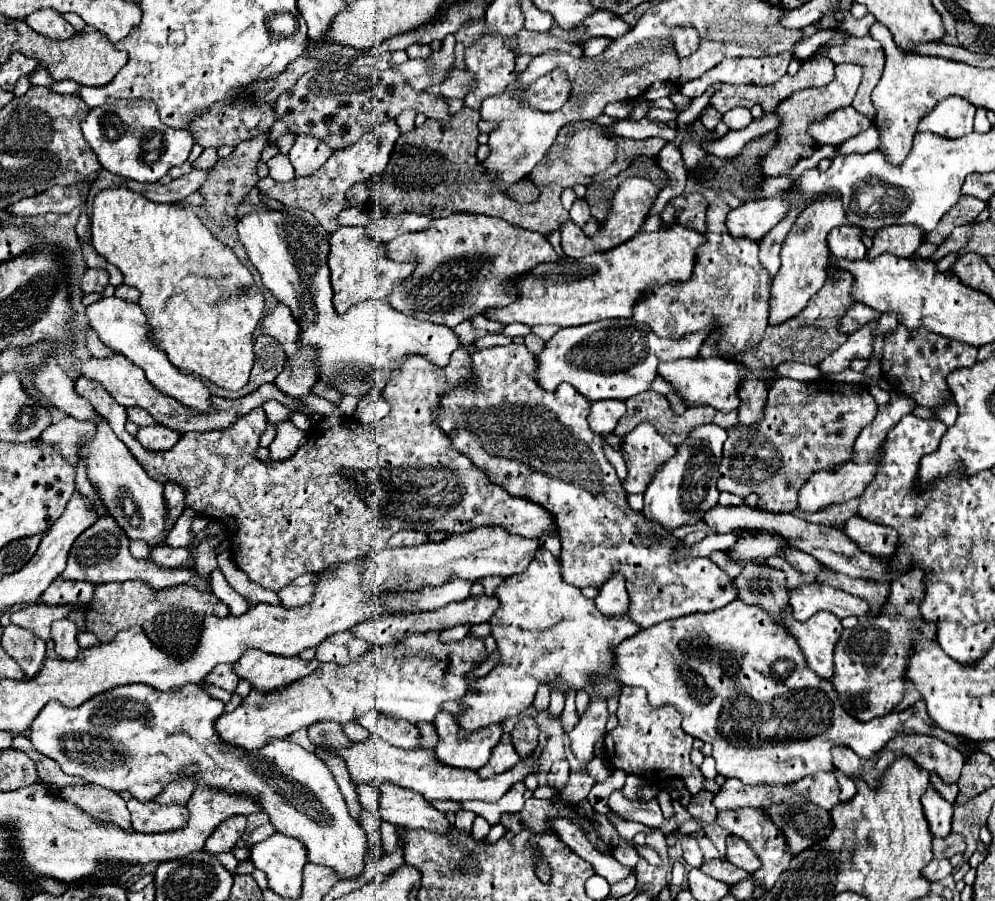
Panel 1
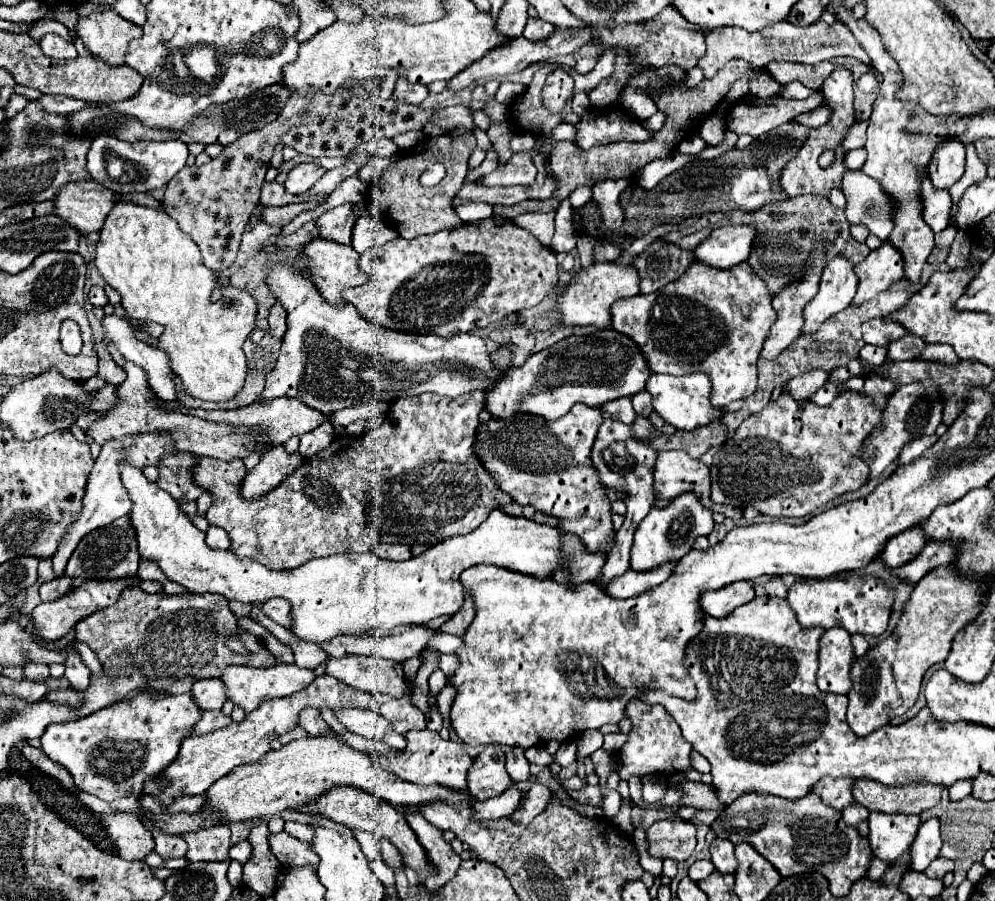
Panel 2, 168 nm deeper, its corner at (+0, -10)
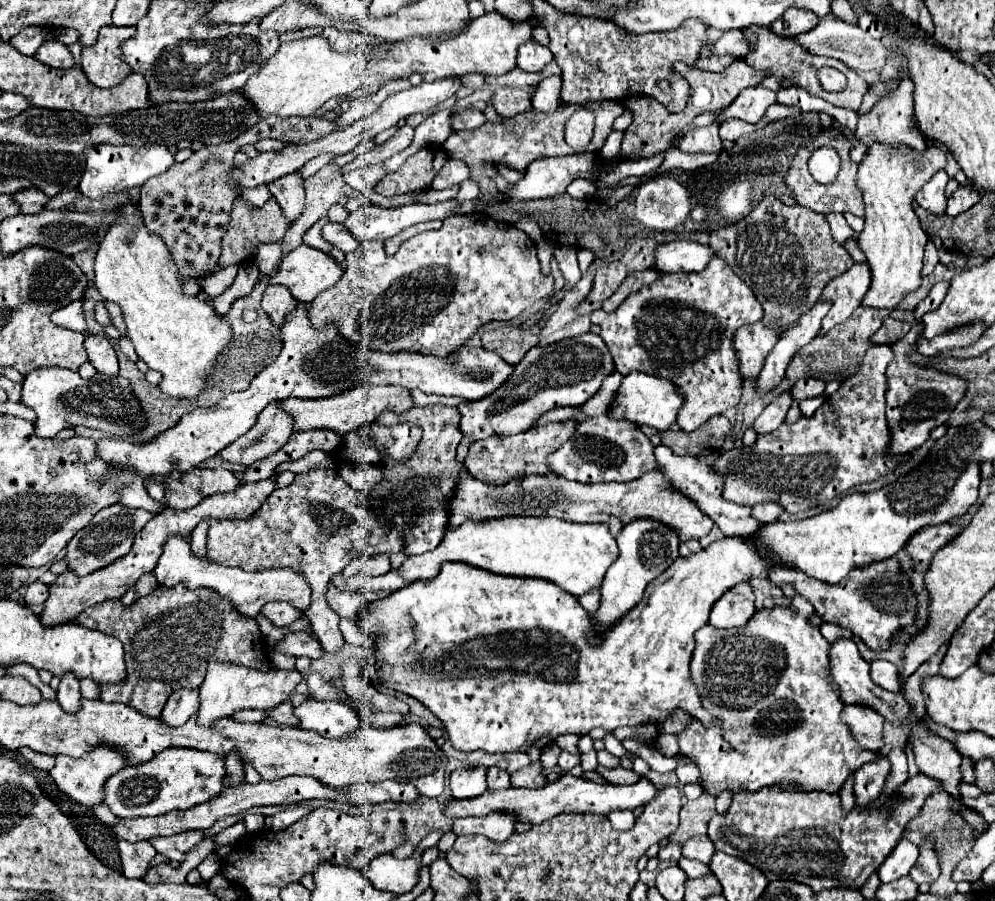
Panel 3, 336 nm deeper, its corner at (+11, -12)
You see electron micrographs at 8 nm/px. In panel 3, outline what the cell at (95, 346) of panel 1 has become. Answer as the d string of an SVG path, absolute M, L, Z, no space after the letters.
M270 402L260 414L256 424L234 444L224 448L220 456L232 464L246 464L278 452L290 438L294 428L294 418L278 406L278 402Z

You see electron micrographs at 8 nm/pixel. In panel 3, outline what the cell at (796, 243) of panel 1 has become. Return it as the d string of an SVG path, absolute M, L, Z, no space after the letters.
M762 324L742 326L740 330L734 332L732 348L738 358L738 370L742 380L758 376L776 340L778 340L778 330L774 326L762 326Z

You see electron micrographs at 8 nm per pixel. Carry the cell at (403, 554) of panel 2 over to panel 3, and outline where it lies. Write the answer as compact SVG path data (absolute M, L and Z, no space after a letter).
M358 556L354 558L346 568L344 576L350 578L354 574L364 574L364 576L382 576L390 570L390 560L388 556Z

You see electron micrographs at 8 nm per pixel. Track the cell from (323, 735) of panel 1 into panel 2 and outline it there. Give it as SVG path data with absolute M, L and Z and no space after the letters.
M305 710L305 714L301 714L301 722L299 726L303 730L309 732L309 736L325 736L331 732L329 724L321 718L319 710Z

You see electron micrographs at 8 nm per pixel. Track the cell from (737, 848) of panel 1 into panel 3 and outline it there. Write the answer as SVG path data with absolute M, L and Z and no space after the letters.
M694 836L682 844L682 856L684 858L692 858L692 860L698 860L704 864L710 864L714 852L716 850L710 844L710 840L706 840L706 836Z

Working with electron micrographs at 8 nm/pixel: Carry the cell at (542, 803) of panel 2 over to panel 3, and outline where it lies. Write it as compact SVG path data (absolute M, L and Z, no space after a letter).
M492 812L490 816L470 816L458 818L452 824L452 832L460 834L482 834L492 842L504 842L514 832L514 816L506 816L506 812Z

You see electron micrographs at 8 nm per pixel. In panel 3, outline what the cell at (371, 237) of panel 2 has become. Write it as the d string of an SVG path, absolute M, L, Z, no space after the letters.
M328 222L324 228L322 228L322 236L324 240L328 240L332 246L340 248L344 254L352 252L358 248L358 242L354 240L354 236L350 236L350 232L346 232L346 228L342 224L336 224L336 222Z

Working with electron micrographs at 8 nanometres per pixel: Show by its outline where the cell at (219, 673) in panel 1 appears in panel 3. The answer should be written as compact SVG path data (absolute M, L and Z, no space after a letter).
M198 690L170 694L158 720L166 726L182 726L190 716L198 712Z

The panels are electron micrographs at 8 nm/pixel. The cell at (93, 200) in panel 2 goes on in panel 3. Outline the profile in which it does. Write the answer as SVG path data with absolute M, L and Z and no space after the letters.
M20 190L12 194L14 202L20 206L20 214L36 214L44 208L44 204L50 200L44 192L40 190Z

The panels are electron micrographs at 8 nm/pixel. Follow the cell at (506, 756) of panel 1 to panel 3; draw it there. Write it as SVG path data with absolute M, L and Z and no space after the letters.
M478 766L474 770L458 768L450 774L450 790L456 800L470 800L482 796L486 788L486 766Z

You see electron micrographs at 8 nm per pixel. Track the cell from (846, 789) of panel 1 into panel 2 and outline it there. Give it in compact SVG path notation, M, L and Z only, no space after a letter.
M853 802L851 806L845 806L845 808L841 810L841 818L843 818L849 826L857 828L861 822L865 822L865 820L869 818L869 810L865 810L865 806Z

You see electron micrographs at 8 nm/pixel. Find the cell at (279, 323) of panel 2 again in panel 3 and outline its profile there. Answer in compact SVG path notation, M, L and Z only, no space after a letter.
M268 286L262 296L262 310L270 316L274 326L284 324L290 310L298 304L298 300L290 294L286 286Z

